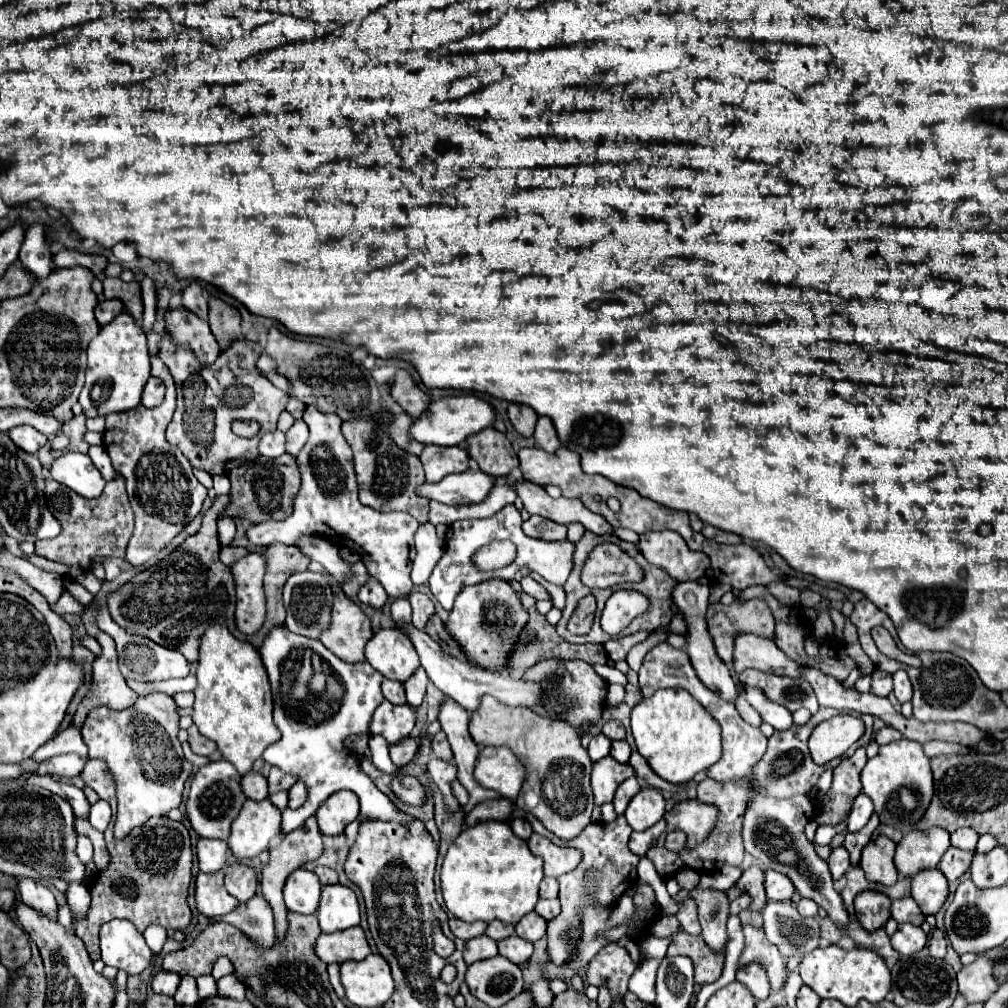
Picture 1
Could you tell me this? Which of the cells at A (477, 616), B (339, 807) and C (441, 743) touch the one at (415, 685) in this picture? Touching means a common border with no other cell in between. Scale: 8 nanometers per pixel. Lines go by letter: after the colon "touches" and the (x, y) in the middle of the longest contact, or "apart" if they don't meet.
A: apart
B: apart
C: apart

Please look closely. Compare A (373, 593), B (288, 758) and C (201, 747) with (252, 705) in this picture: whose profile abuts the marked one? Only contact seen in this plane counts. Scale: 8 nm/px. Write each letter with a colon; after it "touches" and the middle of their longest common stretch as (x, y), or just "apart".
A: apart
B: touches (272, 701)
C: touches (205, 736)

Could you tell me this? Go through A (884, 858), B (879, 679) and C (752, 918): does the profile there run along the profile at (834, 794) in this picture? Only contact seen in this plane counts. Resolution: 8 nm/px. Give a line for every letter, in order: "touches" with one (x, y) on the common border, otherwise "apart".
A: apart
B: apart
C: apart

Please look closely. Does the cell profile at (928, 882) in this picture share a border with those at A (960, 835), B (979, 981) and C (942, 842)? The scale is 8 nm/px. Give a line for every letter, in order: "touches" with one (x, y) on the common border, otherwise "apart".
A: apart
B: apart
C: touches (924, 869)

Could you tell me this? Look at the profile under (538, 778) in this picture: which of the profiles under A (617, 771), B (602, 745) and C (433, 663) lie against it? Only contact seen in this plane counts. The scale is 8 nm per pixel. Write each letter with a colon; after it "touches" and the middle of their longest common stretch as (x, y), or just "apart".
A: touches (590, 784)
B: touches (589, 757)
C: touches (505, 704)

